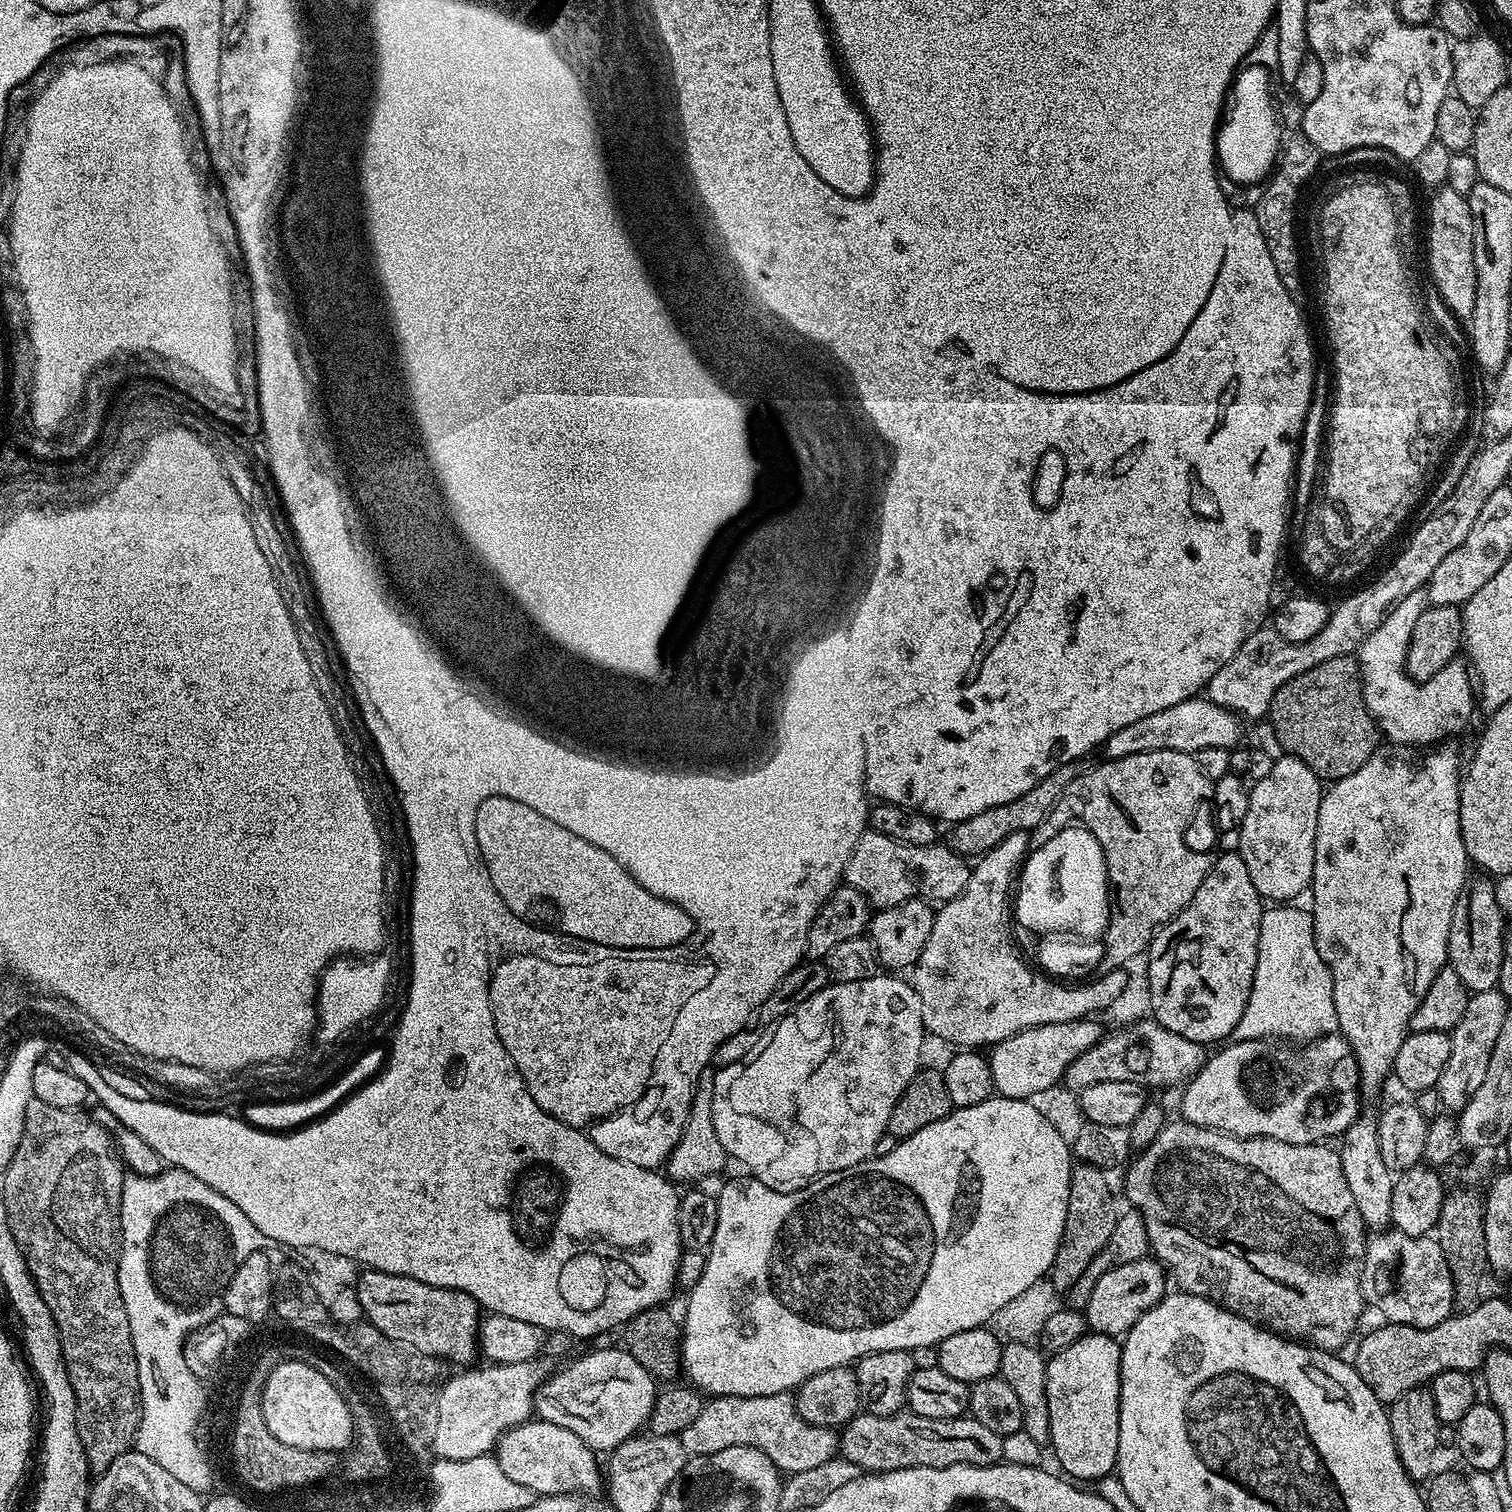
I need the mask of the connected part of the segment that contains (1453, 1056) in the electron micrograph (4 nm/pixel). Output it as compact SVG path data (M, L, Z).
M1499 990L1474 992L1469 995L1466 1014L1462 1014L1459 1022L1452 1027L1450 1058L1446 1062L1446 1070L1442 1070L1442 1078L1435 1087L1440 1095L1440 1103L1445 1109L1461 1110L1466 1107L1468 1100L1485 1081L1494 1044L1498 1041L1498 1034L1502 1034L1502 1022L1506 1022L1509 1010L1509 997Z

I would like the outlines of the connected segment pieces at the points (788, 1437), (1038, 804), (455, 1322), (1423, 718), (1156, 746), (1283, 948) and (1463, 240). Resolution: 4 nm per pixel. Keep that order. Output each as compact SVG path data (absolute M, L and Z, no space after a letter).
M791 1391L765 1396L718 1396L709 1399L704 1409L678 1433L689 1457L718 1454L726 1446L754 1446L771 1458L772 1465L781 1473L813 1469L835 1457L838 1436L831 1428L806 1422L796 1409L796 1397Z
M1084 758L1059 764L1050 774L1046 774L1046 778L1042 778L1042 782L1038 782L1038 786L1034 786L1034 790L1026 790L1026 794L1014 798L1014 802L1002 802L1002 806L990 806L990 810L982 810L982 814L974 814L974 818L955 821L949 827L952 829L948 832L948 840L946 839L947 847L959 856L979 858L1015 831L1031 833L1038 822L1046 818L1048 811L1058 801L1065 799L1066 793L1072 787L1072 780L1087 772L1089 767L1089 761Z
M375 1270L361 1271L355 1290L358 1302L362 1302L364 1320L397 1344L444 1362L453 1360L460 1364L456 1366L471 1365L475 1361L472 1359L478 1356L482 1309L470 1294L457 1288L439 1288L414 1278Z
M1423 591L1419 592L1411 592L1410 594L1406 594L1403 596L1398 603L1392 605L1388 610L1387 616L1385 616L1384 621L1378 626L1378 630L1374 630L1374 634L1370 634L1370 638L1366 638L1362 642L1362 646L1360 647L1360 651L1358 653L1358 663L1360 666L1360 681L1362 682L1362 694L1364 695L1364 701L1366 702L1366 710L1368 713L1372 715L1372 719L1375 720L1377 729L1382 733L1383 739L1385 741L1394 743L1394 744L1407 744L1409 746L1428 746L1424 744L1436 744L1439 745L1441 742L1439 740L1444 740L1447 736L1456 736L1460 731L1463 730L1464 727L1467 726L1468 723L1472 720L1472 711L1475 708L1478 708L1478 696L1474 691L1474 680L1470 675L1470 668L1467 663L1463 659L1457 658L1451 660L1449 664L1446 666L1442 666L1442 670L1438 670L1438 674L1434 674L1433 677L1430 677L1429 680L1423 680L1418 682L1416 680L1412 680L1411 677L1408 676L1408 672L1405 668L1405 664L1407 662L1407 646L1410 642L1410 634L1413 633L1414 622L1418 619L1418 614L1422 614L1426 607L1426 596Z
M1183 700L1178 702L1178 706L1166 706L1166 710L1158 710L1158 714L1149 714L1146 718L1138 718L1138 722L1130 722L1130 726L1122 726L1118 734L1110 734L1110 738L1102 745L1102 752L1105 752L1103 755L1107 759L1117 760L1150 750L1178 750L1193 754L1212 746L1231 750L1241 743L1240 724L1241 717L1212 700Z
M1278 904L1265 909L1259 926L1258 965L1246 1010L1232 1031L1234 1042L1275 1039L1309 1043L1331 1035L1338 1027L1333 978L1318 954L1309 909Z
M1444 186L1433 196L1436 197L1428 208L1426 268L1449 311L1457 318L1468 318L1474 310L1474 286L1476 285L1474 218L1470 218L1470 206L1462 194L1454 194L1454 190Z

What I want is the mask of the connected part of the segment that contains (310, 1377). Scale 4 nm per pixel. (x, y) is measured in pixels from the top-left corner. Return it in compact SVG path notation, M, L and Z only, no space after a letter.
M305 1359L284 1360L271 1372L260 1398L260 1409L264 1411L270 1434L278 1442L286 1442L286 1446L340 1454L353 1443L352 1409L329 1378L308 1365Z

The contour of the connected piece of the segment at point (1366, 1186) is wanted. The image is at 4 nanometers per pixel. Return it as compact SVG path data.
M1367 1114L1361 1115L1344 1133L1342 1141L1344 1145L1339 1145L1338 1151L1342 1170L1346 1178L1346 1186L1350 1186L1352 1203L1354 1205L1355 1215L1361 1216L1365 1227L1370 1230L1384 1230L1392 1224L1392 1181L1394 1173L1382 1162L1382 1150L1378 1150L1378 1134L1376 1133L1376 1120L1368 1117Z

